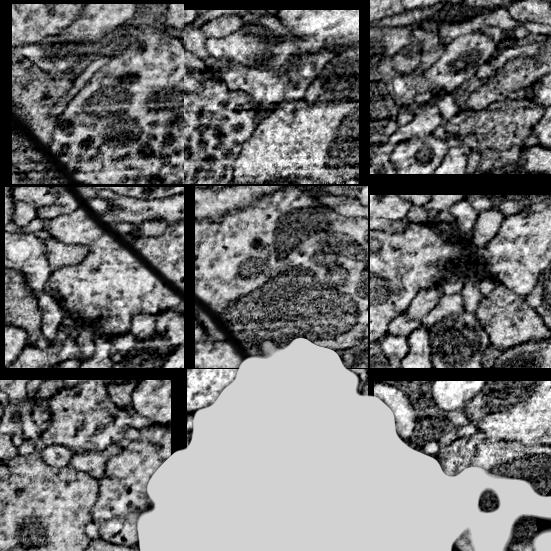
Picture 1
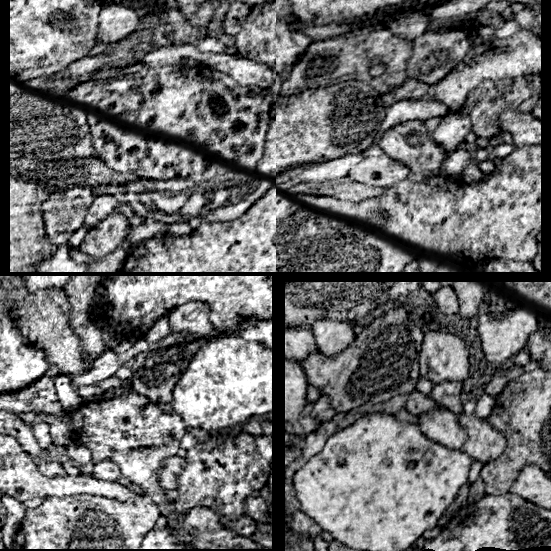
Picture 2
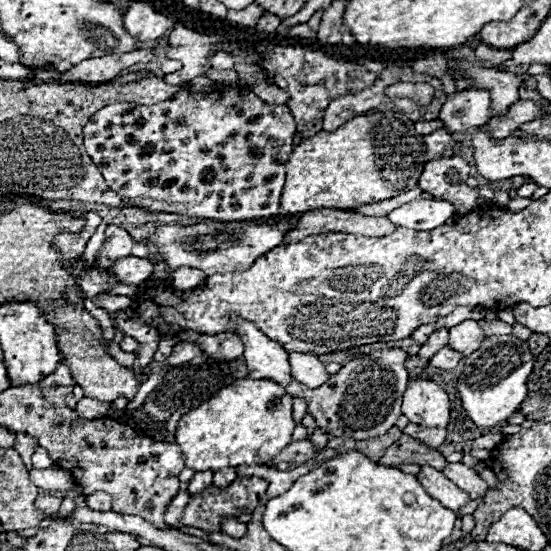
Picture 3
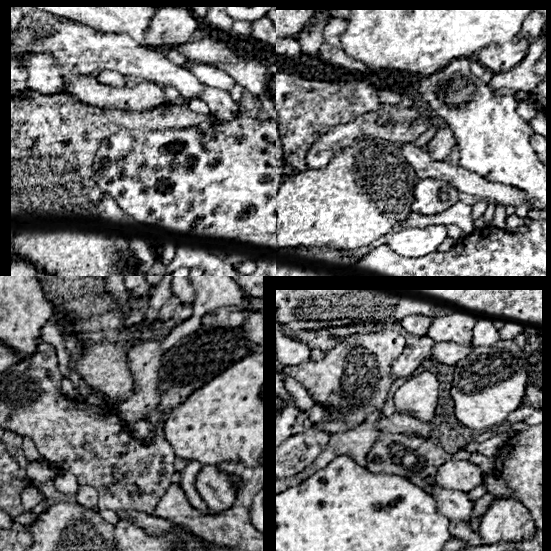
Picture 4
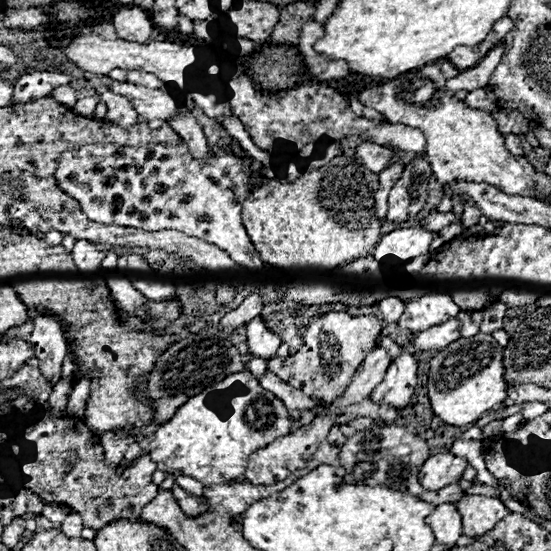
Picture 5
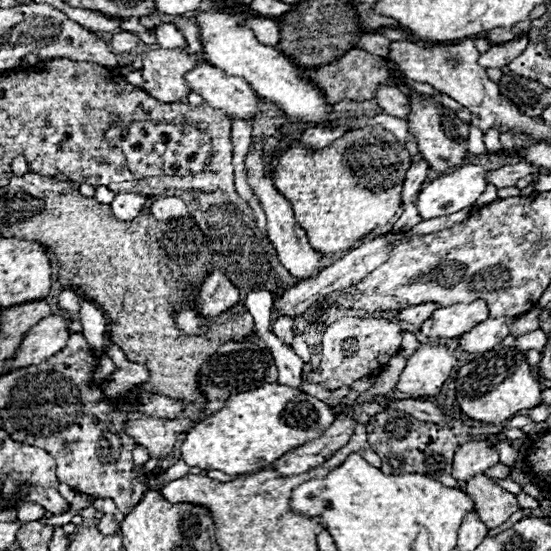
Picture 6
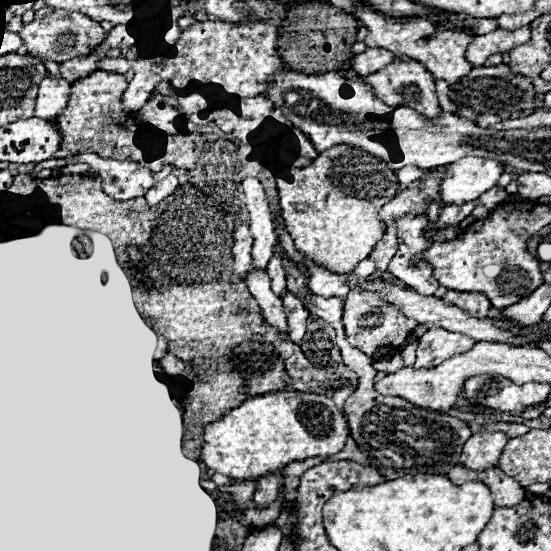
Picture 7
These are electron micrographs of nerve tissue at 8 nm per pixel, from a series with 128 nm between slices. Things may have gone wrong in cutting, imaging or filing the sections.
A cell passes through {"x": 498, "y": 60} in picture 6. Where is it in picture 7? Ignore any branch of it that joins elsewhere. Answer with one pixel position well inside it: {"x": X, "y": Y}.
{"x": 500, "y": 42}

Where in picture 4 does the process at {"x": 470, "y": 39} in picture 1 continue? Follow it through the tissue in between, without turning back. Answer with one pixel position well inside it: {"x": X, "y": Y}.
{"x": 443, "y": 146}

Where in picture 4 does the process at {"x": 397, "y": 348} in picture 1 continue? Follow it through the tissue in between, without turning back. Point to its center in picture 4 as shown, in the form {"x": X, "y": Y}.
{"x": 446, "y": 354}

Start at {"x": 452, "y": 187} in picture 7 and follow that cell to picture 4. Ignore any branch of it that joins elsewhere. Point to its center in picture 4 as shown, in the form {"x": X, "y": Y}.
{"x": 413, "y": 242}

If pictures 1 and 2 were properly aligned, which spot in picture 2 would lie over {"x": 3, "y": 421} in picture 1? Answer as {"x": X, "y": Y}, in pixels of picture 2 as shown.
{"x": 49, "y": 440}

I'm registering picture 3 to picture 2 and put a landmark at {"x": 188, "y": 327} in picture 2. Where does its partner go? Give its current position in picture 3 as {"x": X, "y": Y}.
{"x": 202, "y": 365}

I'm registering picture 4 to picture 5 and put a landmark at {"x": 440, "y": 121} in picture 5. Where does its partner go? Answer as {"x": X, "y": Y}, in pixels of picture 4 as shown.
{"x": 471, "y": 117}

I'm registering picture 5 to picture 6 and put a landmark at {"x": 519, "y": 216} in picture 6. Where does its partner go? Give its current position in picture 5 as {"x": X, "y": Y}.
{"x": 477, "y": 259}

